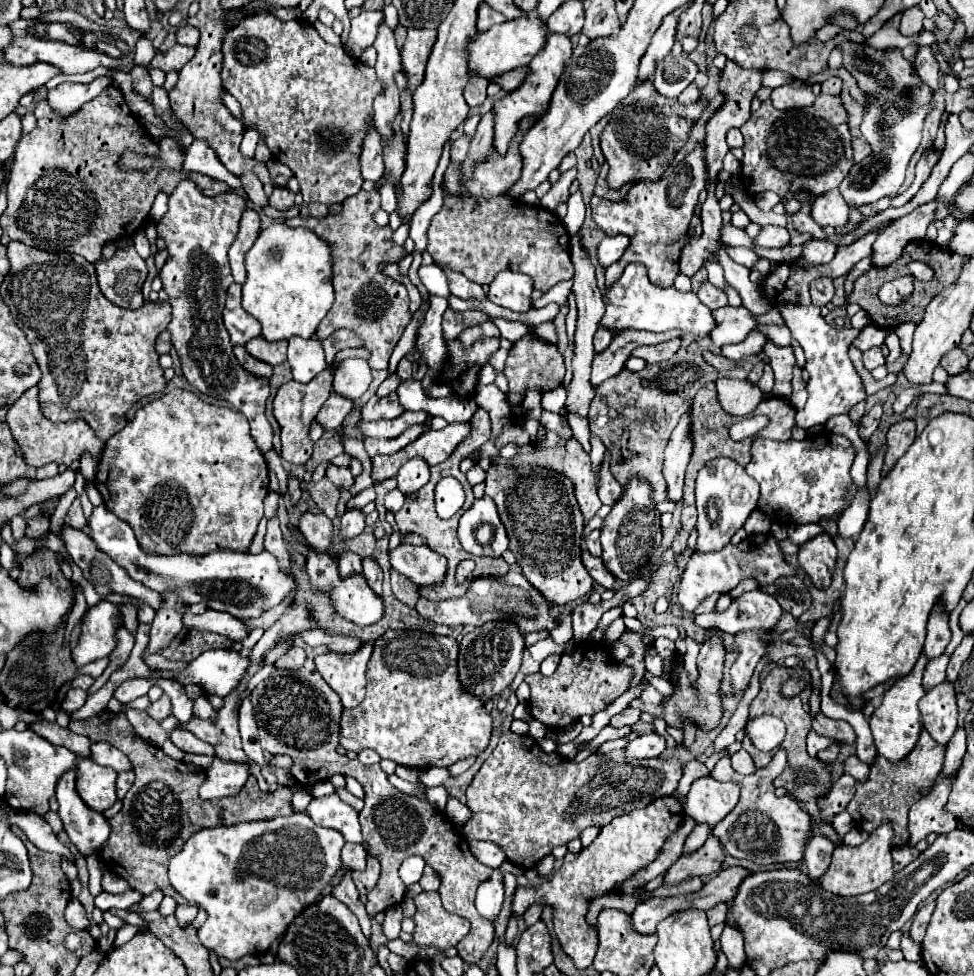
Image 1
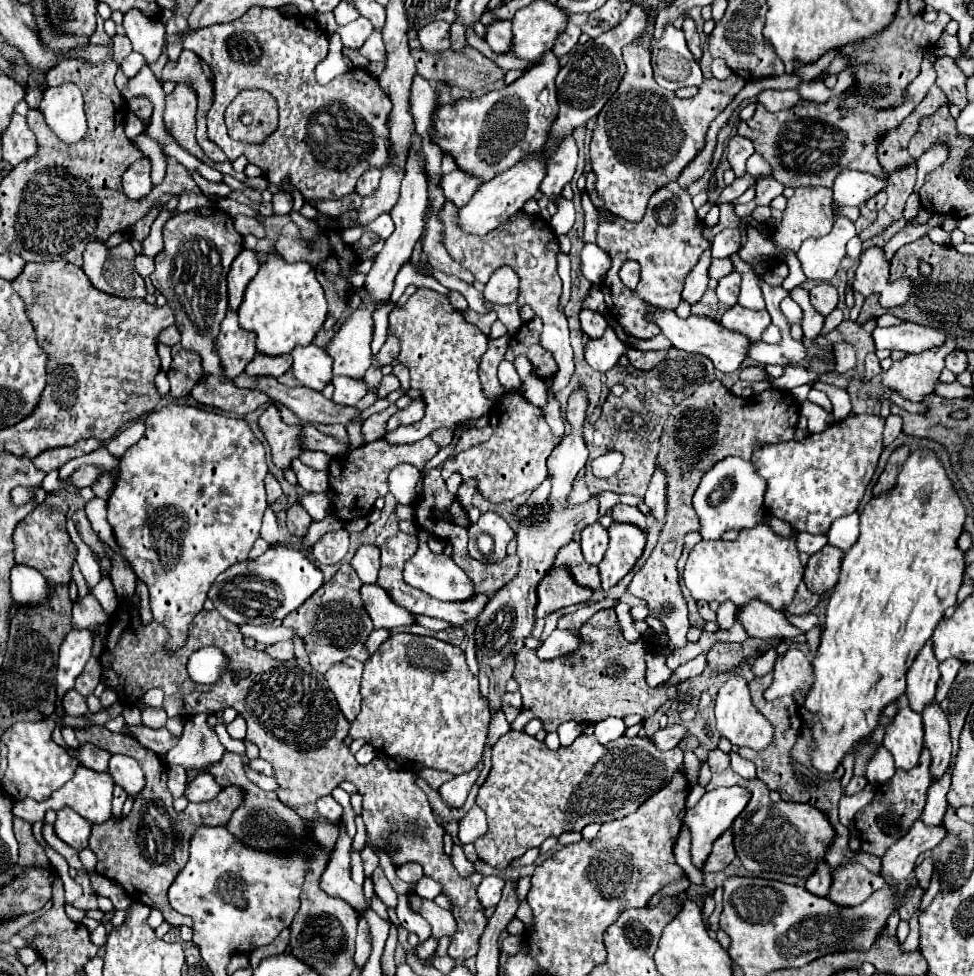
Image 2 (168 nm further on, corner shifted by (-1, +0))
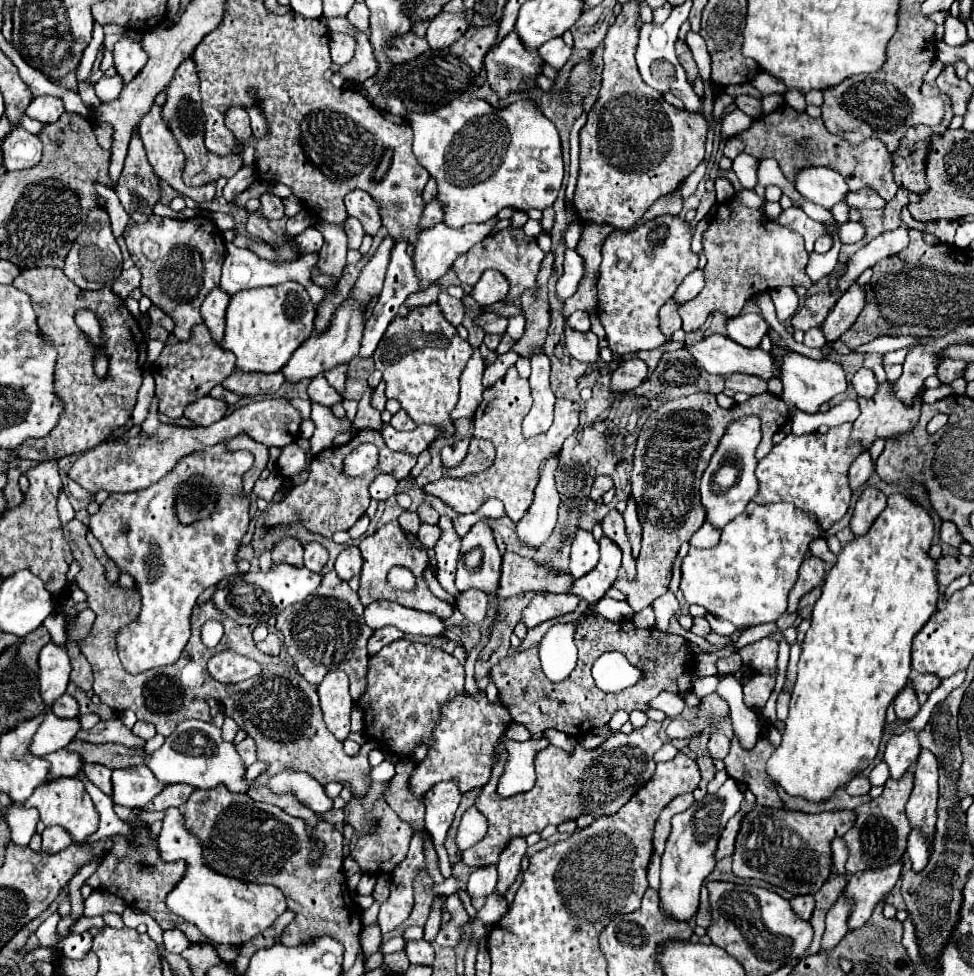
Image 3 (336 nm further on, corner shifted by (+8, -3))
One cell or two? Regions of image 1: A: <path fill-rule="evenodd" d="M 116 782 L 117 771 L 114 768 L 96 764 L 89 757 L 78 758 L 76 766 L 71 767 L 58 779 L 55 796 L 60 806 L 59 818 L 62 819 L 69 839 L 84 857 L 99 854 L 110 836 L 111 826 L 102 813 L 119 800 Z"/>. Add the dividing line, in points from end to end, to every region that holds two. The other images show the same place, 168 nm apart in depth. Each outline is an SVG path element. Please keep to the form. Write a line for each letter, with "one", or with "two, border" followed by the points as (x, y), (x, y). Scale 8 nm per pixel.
A: two, border (76, 766), (75, 789), (78, 796), (90, 808), (101, 813)

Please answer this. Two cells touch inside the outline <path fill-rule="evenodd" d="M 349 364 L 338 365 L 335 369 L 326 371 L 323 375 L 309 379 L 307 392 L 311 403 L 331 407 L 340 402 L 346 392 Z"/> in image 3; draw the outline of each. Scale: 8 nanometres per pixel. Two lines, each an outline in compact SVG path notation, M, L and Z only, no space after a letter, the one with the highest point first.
M349 364L338 365L335 369L330 369L330 371L326 371L324 373L324 377L328 384L331 385L331 388L338 393L338 396L344 398L346 388L347 388L347 380L349 377L347 376L349 372Z
M324 374L313 377L309 379L308 382L307 392L309 400L312 401L311 403L319 403L320 405L331 407L343 399L341 396L338 396L338 393L335 392L333 388L331 388Z

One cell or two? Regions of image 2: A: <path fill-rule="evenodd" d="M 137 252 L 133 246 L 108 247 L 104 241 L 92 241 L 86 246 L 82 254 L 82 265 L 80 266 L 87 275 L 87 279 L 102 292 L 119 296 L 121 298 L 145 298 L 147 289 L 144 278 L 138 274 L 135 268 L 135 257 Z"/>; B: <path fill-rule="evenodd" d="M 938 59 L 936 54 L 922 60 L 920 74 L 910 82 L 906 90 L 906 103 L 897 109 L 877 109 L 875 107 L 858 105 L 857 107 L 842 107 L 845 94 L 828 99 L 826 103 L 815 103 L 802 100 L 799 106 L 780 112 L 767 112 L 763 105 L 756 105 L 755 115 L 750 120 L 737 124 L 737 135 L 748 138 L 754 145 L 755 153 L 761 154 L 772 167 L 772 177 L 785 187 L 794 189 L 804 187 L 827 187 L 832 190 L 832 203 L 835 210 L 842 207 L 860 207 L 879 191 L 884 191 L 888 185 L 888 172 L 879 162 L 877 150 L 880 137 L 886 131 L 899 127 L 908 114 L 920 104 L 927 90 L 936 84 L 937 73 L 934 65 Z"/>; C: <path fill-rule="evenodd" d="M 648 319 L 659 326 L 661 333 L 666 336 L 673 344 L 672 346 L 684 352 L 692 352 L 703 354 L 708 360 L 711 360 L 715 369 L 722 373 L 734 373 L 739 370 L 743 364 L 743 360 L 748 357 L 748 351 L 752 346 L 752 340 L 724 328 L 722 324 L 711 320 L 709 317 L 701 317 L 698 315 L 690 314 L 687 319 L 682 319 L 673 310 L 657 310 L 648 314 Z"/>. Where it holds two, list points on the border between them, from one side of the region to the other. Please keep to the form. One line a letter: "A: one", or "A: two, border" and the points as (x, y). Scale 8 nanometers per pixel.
A: one
B: two, border (886, 177), (881, 178), (873, 173), (845, 168), (834, 178), (830, 188)
C: one

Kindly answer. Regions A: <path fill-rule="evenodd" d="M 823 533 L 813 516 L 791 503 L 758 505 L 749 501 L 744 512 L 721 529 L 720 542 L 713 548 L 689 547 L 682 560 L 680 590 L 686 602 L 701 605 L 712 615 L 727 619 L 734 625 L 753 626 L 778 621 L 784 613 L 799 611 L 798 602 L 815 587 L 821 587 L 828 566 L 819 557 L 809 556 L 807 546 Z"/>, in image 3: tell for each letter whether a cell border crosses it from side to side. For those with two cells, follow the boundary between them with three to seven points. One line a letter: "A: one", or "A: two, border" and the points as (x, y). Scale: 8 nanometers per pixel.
A: two, border (807, 554), (799, 564), (794, 584), (788, 591), (787, 611)

